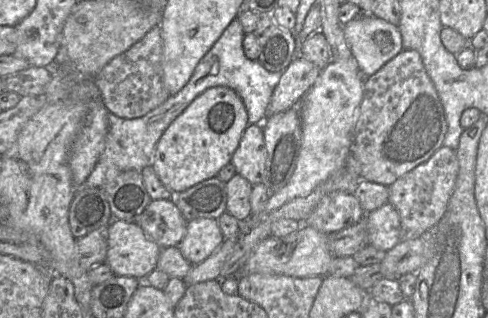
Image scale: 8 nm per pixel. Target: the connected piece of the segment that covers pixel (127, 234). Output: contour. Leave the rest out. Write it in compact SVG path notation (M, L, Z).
M112 220L108 225L108 249L105 263L115 276L129 276L144 280L157 267L161 252L155 242L146 237L135 221Z

